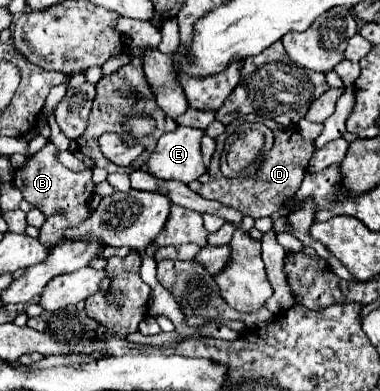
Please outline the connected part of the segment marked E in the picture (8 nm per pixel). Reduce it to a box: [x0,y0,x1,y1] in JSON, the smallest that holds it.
[147,127,205,183]

